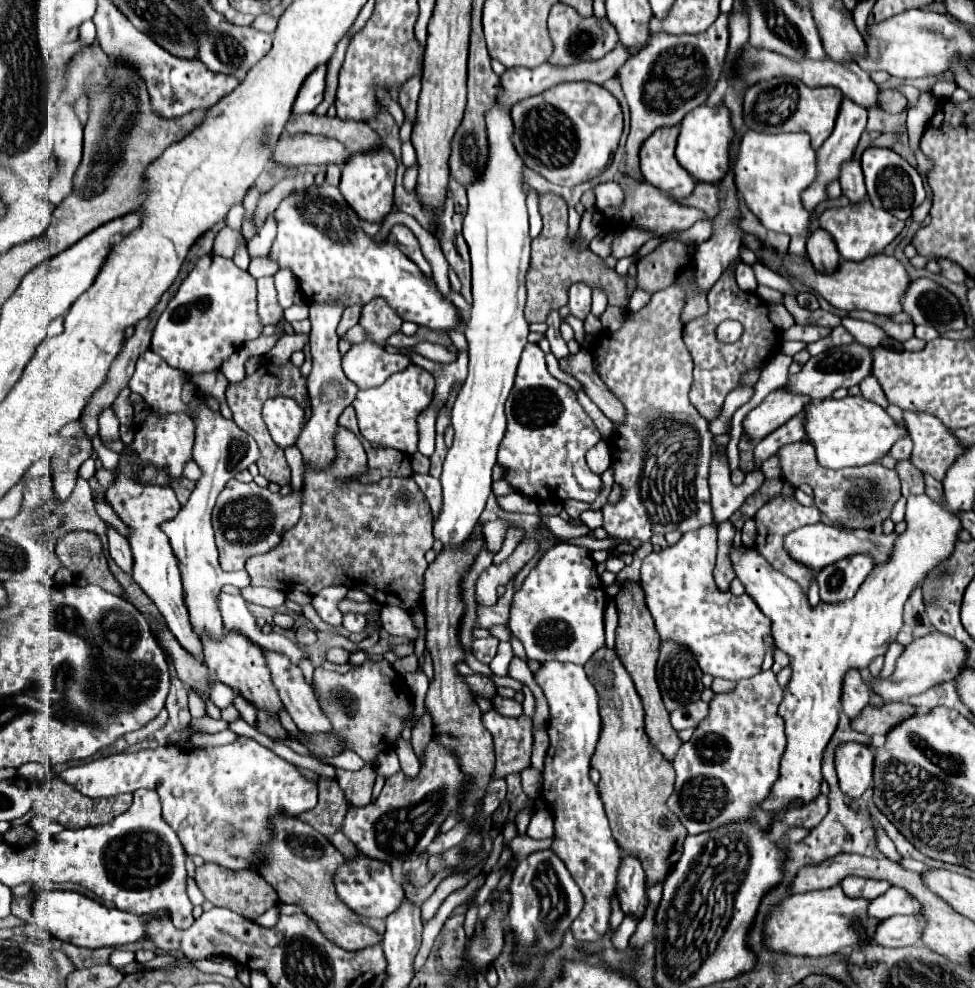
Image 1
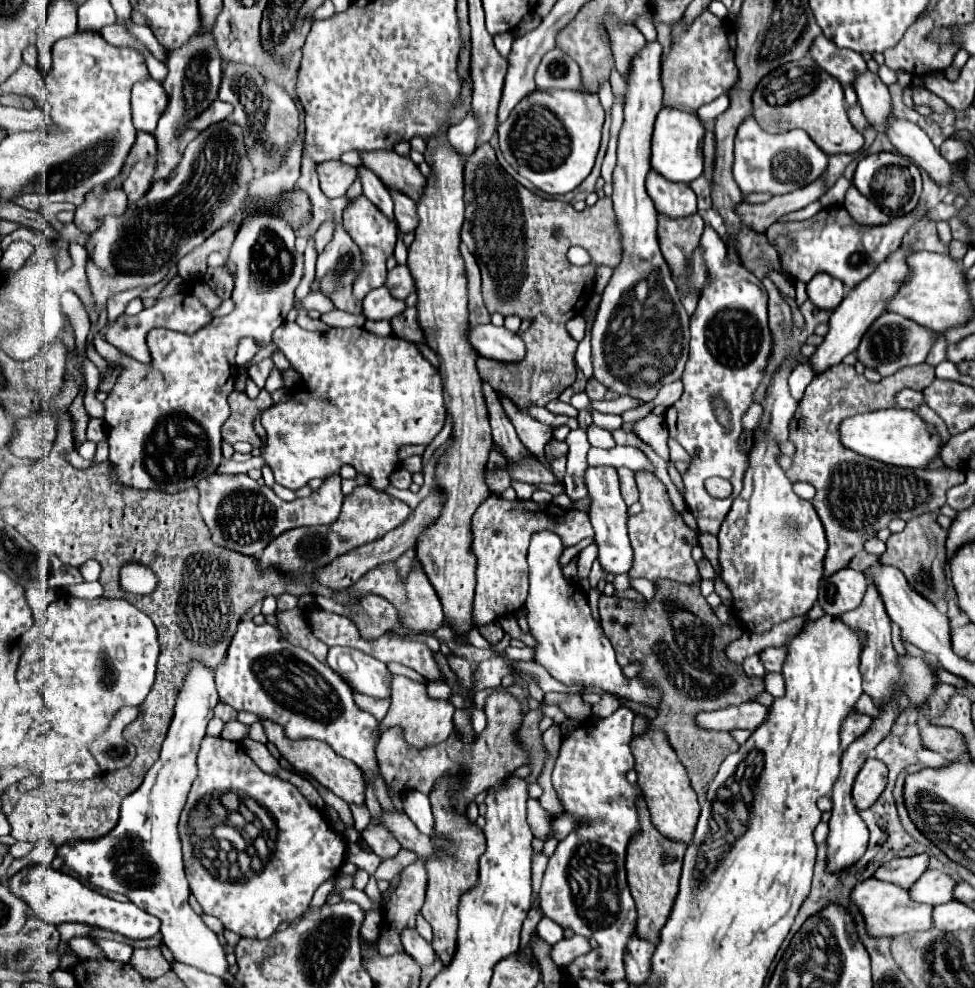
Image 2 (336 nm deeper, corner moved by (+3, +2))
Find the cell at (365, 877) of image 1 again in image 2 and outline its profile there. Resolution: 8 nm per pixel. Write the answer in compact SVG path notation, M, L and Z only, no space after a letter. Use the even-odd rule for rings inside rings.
M403 929L401 931L401 943L403 943L403 949L419 963L419 965L429 965L435 957L435 951L431 947L431 943L427 943L419 933L417 929Z

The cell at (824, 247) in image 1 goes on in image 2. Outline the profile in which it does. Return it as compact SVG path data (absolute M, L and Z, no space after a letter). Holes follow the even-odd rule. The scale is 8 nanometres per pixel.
M817 273L807 283L807 295L819 309L835 309L845 297L845 285L829 273Z

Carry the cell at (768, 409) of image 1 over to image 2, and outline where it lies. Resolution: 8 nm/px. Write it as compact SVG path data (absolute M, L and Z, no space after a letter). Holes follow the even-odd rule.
M899 247L895 253L889 255L887 261L883 261L867 279L863 279L853 291L849 291L849 295L845 295L845 299L839 303L839 307L831 313L829 319L829 333L823 337L823 343L815 349L815 353L809 357L811 369L819 375L825 373L827 369L839 365L843 361L845 355L853 353L863 337L863 333L869 329L869 325L885 311L885 301L897 291L899 281L905 281L907 275L907 265L905 265L905 257L907 257L909 249Z

